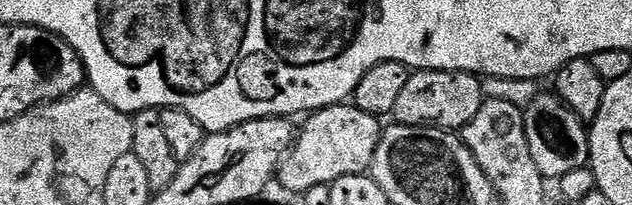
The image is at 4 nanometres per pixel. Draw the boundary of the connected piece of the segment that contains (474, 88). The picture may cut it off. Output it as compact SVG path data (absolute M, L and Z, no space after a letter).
M420 69L411 72L408 84L398 96L392 117L400 125L461 131L465 125L472 123L472 119L476 119L476 111L480 111L483 100L482 81L475 74Z

